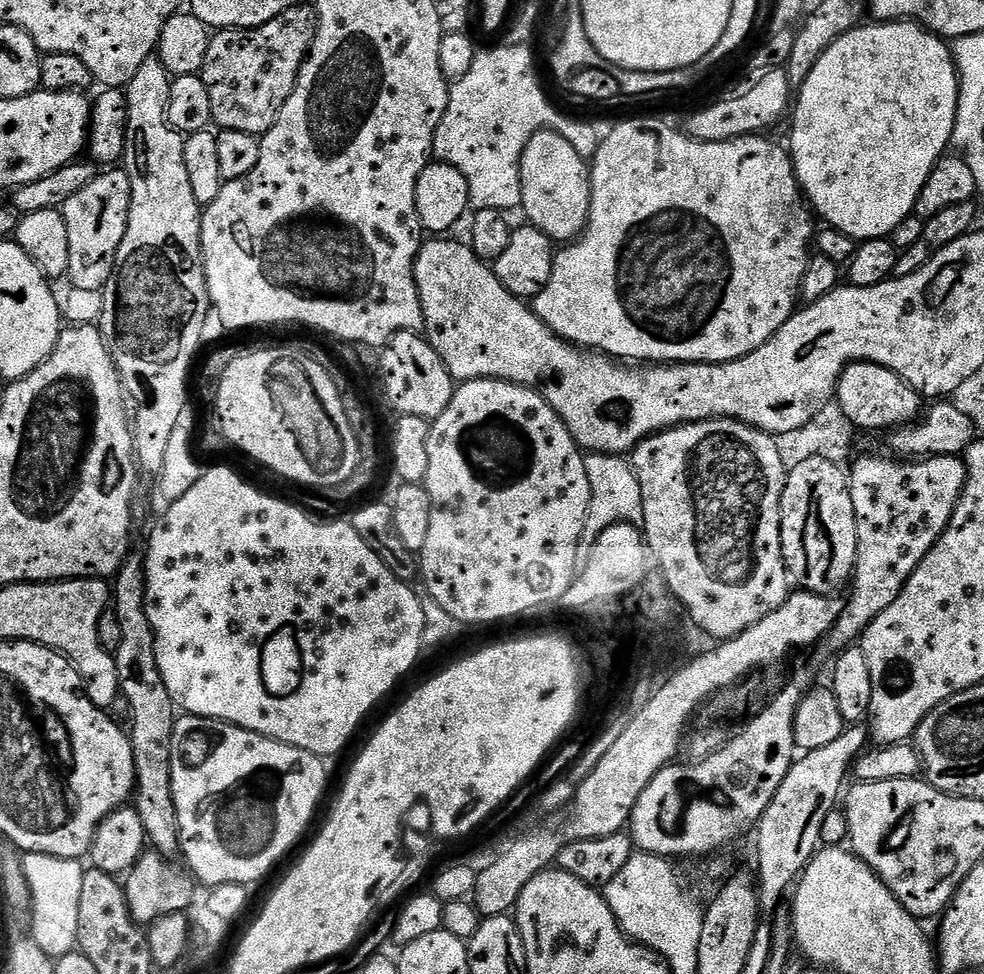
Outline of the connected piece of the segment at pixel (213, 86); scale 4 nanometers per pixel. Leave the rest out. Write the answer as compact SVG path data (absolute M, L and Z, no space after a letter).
M301 2L257 28L222 28L212 36L206 50L206 62L200 67L198 75L206 82L206 90L210 93L210 110L217 129L225 132L238 130L261 137L276 125L278 114L286 98L290 98L300 68L312 48L317 23L315 7L308 5L307 8L307 3Z

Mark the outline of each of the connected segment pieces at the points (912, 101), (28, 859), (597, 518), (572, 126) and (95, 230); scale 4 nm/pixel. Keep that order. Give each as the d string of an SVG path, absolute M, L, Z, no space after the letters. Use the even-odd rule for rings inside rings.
M893 20L891 22L871 22L865 23L863 26L851 28L845 36L839 36L833 44L827 48L822 54L822 58L818 58L818 62L814 66L814 70L810 70L810 74L806 78L806 82L799 85L798 95L794 100L794 111L792 116L792 144L790 143L790 155L792 165L796 168L796 179L800 181L801 189L811 207L814 209L817 217L824 216L824 224L829 228L835 228L837 232L851 236L857 242L866 240L879 240L881 238L891 237L894 226L898 226L898 222L902 222L906 217L913 215L916 211L916 203L918 202L918 194L922 194L922 186L926 186L926 178L930 178L930 174L934 170L934 166L939 162L940 157L949 151L952 144L952 135L954 134L954 126L956 125L956 115L958 114L958 98L960 97L960 76L956 72L956 59L952 57L952 49L949 41L945 37L938 36L934 32L922 27L920 24L910 20Z
M28 852L21 857L24 877L32 895L32 931L30 936L45 954L59 958L77 947L78 901L85 867L77 860L62 860L50 855Z
M589 452L585 455L584 465L590 478L590 506L588 517L584 523L584 533L580 535L580 547L590 550L596 544L596 539L615 524L644 523L644 507L642 506L642 486L632 466L631 459L610 452Z
M515 42L509 45L477 51L470 73L449 87L446 114L442 114L442 122L432 139L432 156L441 164L454 166L454 170L460 171L462 178L466 178L469 205L476 210L498 210L505 214L511 213L511 208L520 208L520 163L530 138L534 138L536 132L551 129L566 138L585 162L591 162L596 157L602 139L594 125L571 120L551 104L536 76L531 47Z
M123 170L101 171L94 182L66 201L62 209L66 234L70 238L70 266L66 280L71 287L98 292L107 284L116 265L118 246L122 246L126 234L131 205L130 178Z

